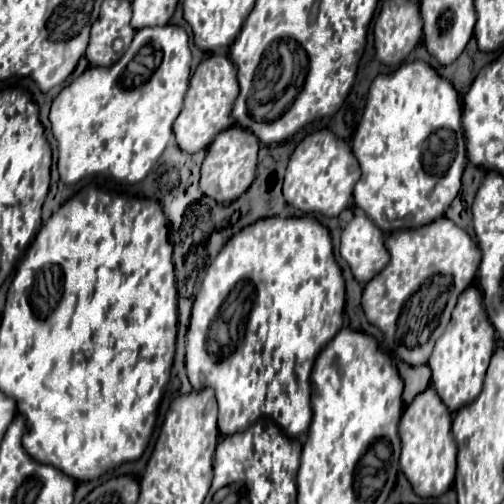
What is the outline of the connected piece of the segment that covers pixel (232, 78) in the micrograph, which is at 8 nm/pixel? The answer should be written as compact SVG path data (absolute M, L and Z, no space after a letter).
M212 53L206 57L194 71L190 79L190 87L184 97L184 107L180 115L174 121L174 137L182 151L196 153L200 149L206 149L216 133L230 127L230 111L232 103L238 93L238 81L236 81L236 65L228 59L226 53Z

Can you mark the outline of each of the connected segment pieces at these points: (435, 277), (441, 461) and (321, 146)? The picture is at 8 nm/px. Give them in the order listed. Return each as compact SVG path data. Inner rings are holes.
M440 217L422 227L398 229L386 237L390 253L388 265L374 275L362 293L362 309L372 325L384 333L386 345L410 365L422 365L432 353L432 345L450 321L450 311L458 295L474 283L480 249L470 235L448 217Z
M428 387L424 393L418 393L402 413L398 425L398 433L402 441L400 469L412 483L414 493L420 497L438 497L446 493L454 481L456 443L450 427L452 427L452 413L432 387Z
M320 129L306 135L294 149L286 177L284 177L284 199L304 211L304 213L322 213L326 217L338 217L352 201L352 187L360 179L360 167L352 155L350 143L338 139L332 131Z

